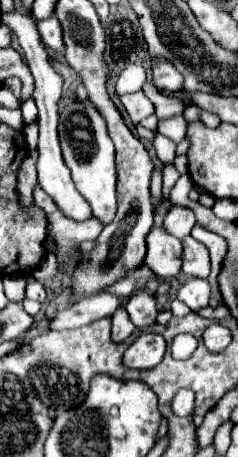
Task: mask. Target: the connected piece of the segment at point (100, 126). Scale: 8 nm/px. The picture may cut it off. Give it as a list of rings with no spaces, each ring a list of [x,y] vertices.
[[[72,102],[60,112],[60,146],[66,166],[72,172],[76,188],[92,206],[92,216],[104,224],[112,222],[116,214],[116,168],[114,168],[114,144],[106,130],[106,120],[88,102]]]

